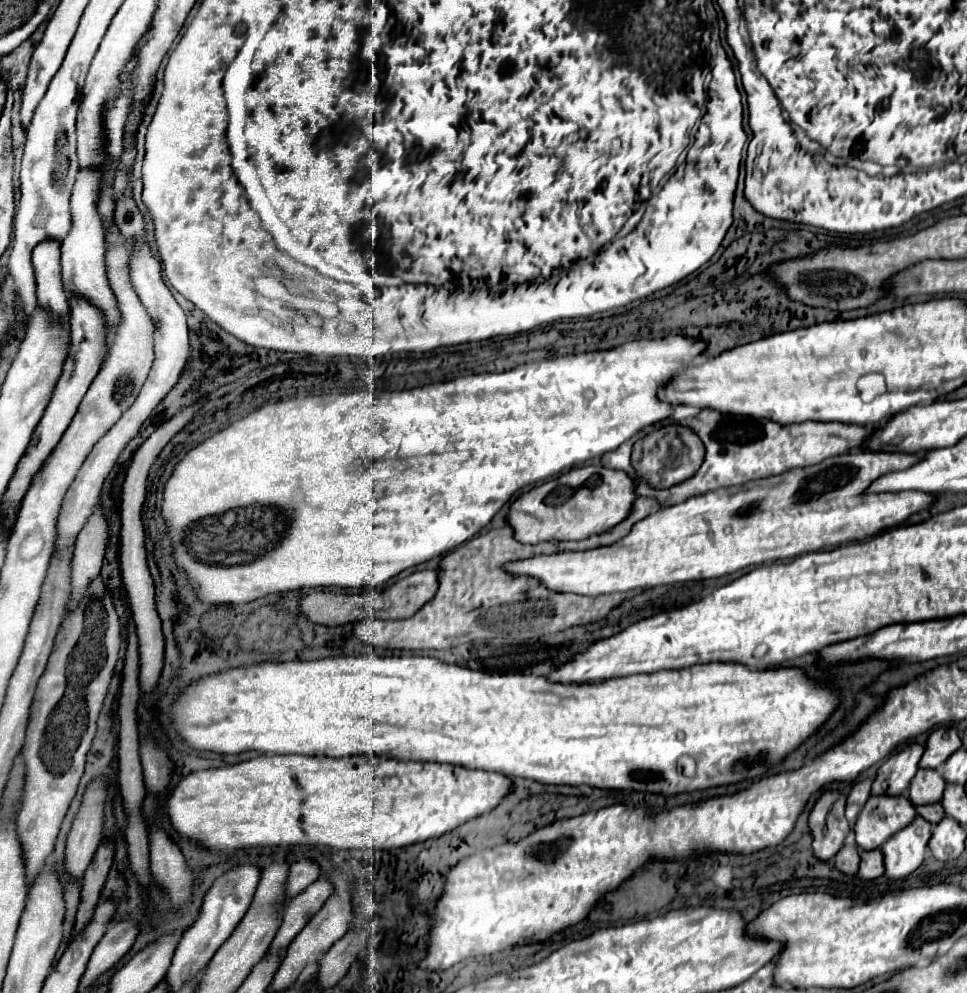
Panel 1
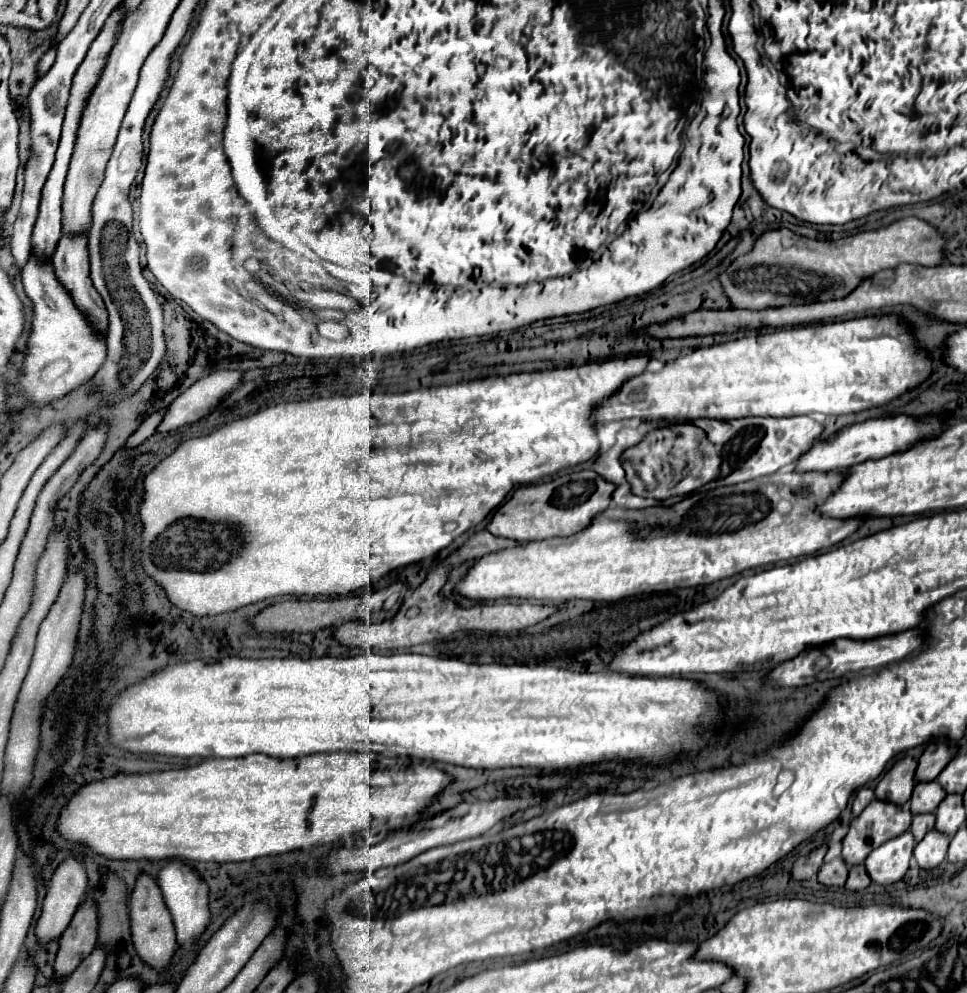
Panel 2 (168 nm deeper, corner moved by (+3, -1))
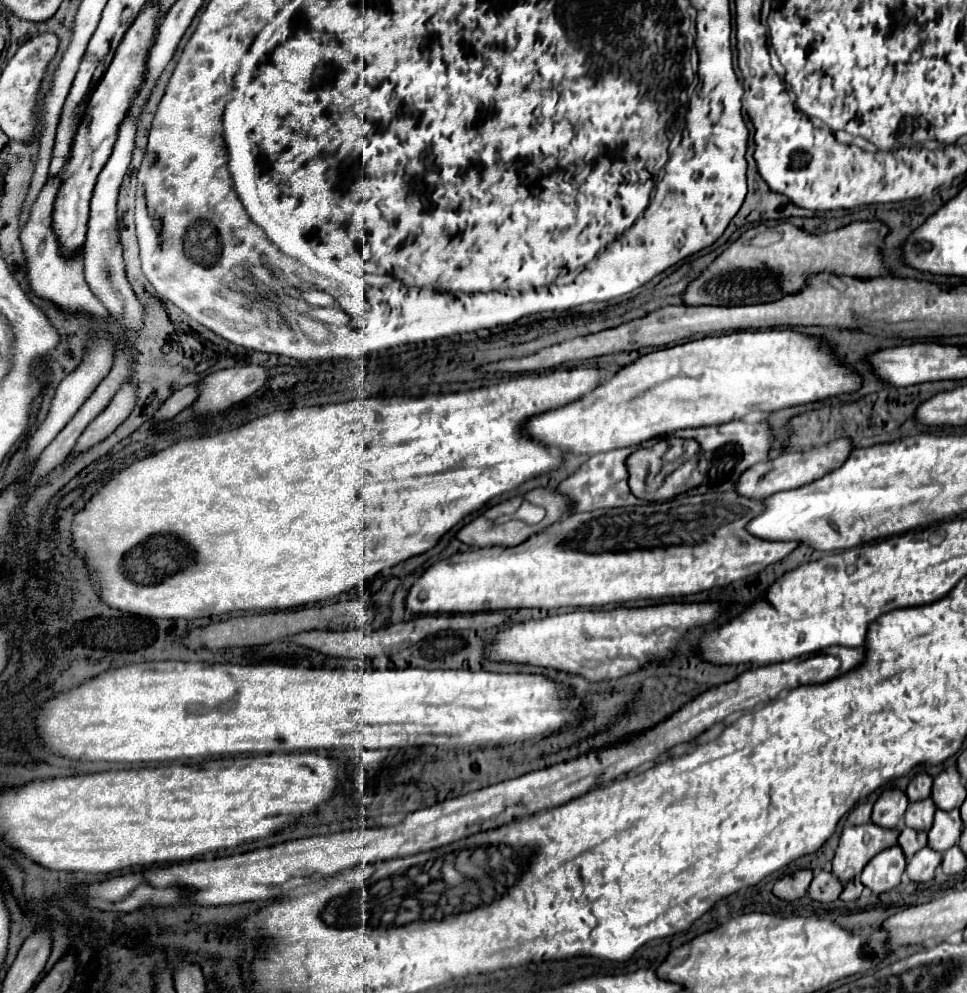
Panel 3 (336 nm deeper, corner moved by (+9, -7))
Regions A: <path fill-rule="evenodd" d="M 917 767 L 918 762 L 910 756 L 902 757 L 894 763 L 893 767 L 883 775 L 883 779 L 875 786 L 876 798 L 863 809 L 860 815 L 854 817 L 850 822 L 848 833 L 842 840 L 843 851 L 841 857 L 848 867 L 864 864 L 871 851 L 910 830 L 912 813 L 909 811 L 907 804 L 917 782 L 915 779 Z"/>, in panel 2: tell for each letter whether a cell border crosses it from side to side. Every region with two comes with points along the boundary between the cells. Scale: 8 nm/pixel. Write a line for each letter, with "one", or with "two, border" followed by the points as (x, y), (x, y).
A: two, border (876, 798), (892, 802), (896, 805), (906, 805)

